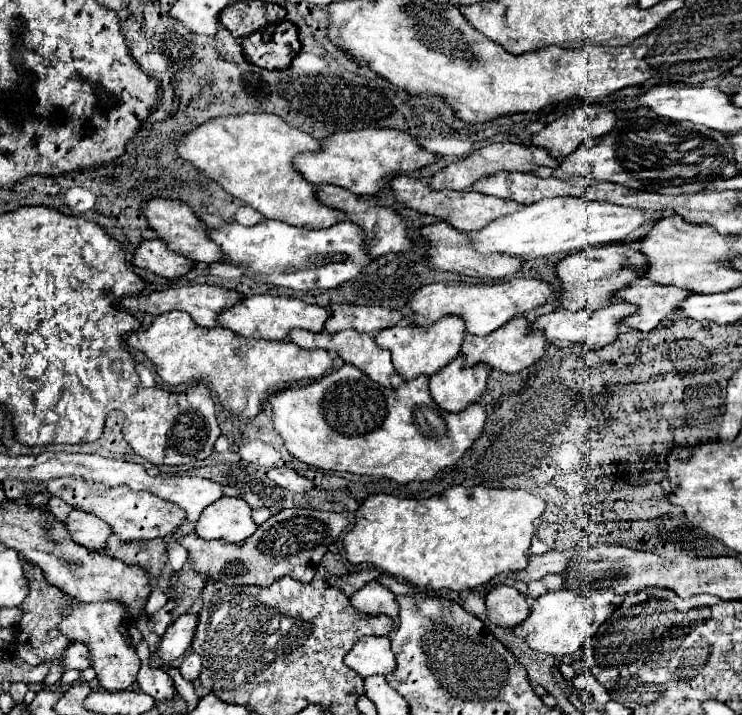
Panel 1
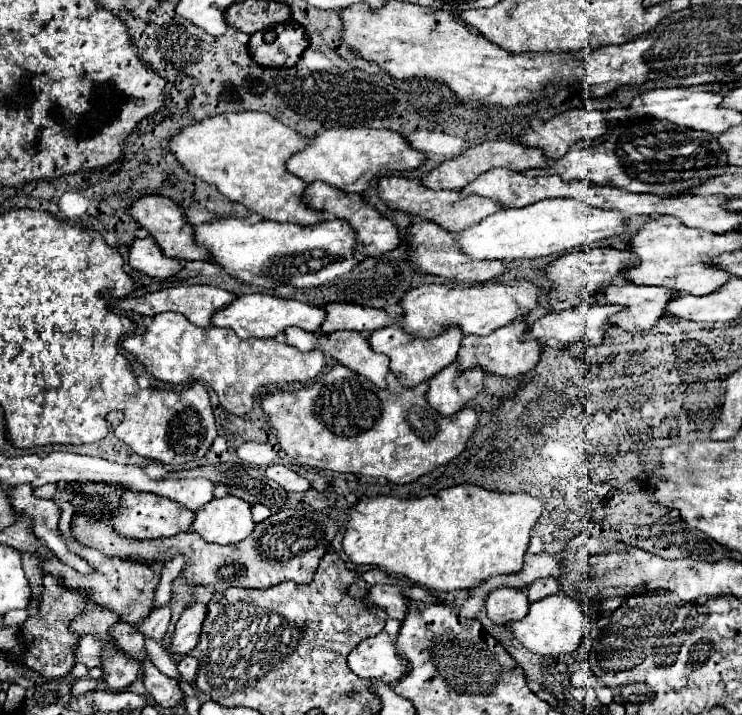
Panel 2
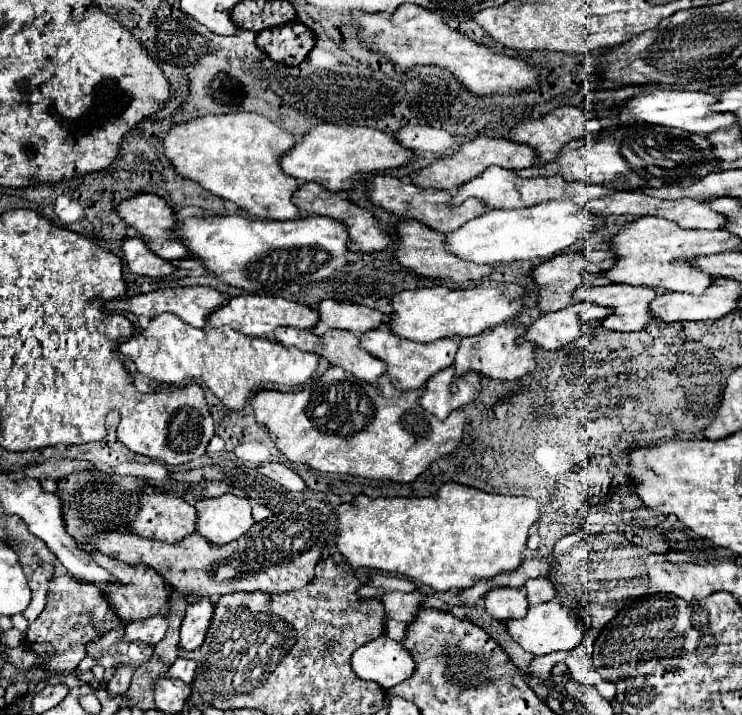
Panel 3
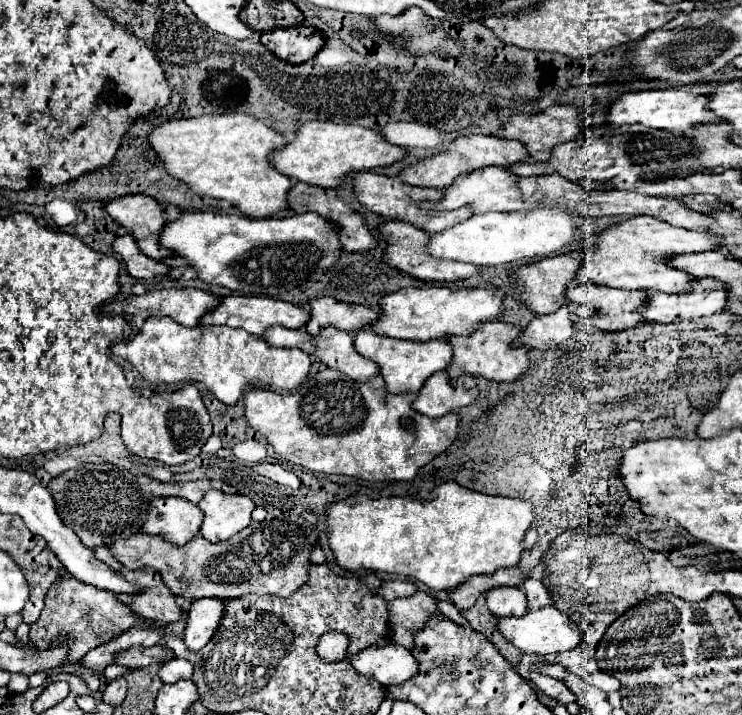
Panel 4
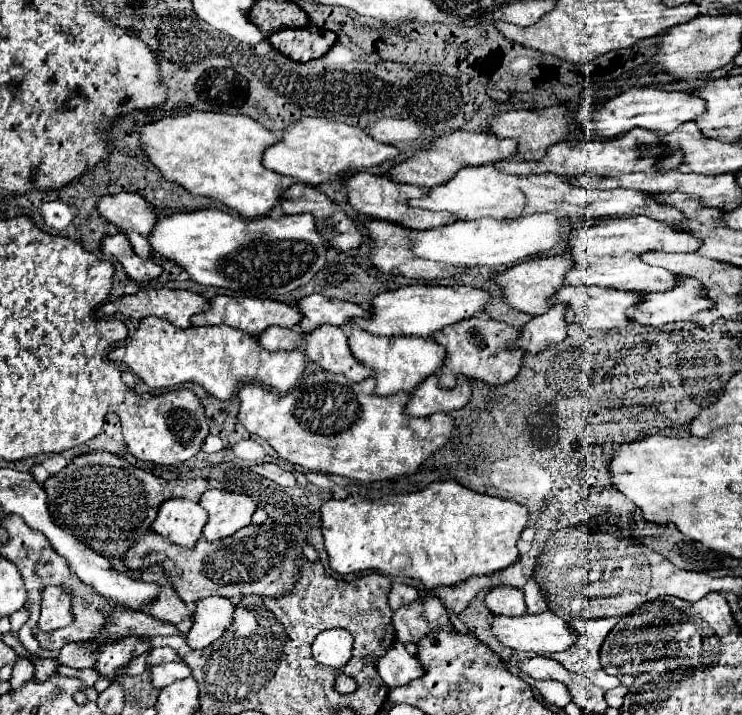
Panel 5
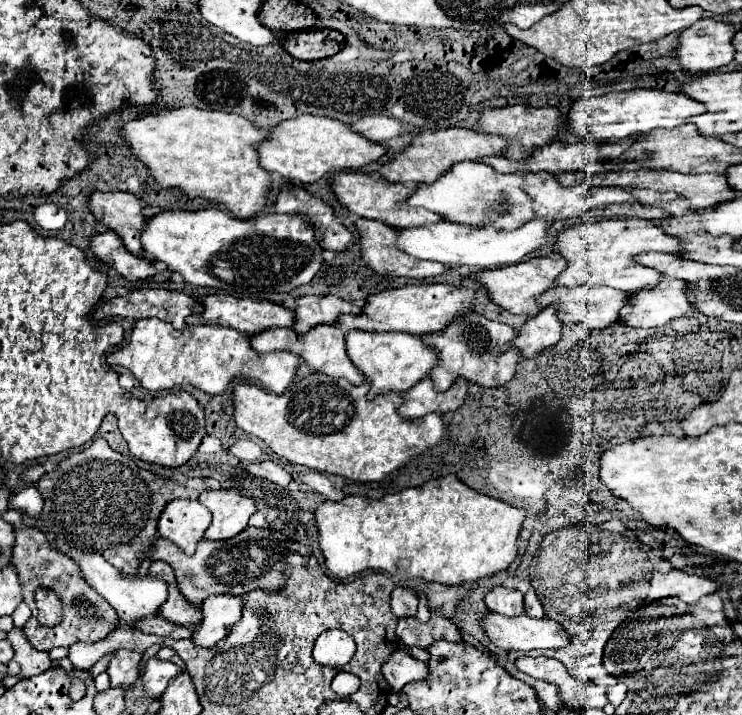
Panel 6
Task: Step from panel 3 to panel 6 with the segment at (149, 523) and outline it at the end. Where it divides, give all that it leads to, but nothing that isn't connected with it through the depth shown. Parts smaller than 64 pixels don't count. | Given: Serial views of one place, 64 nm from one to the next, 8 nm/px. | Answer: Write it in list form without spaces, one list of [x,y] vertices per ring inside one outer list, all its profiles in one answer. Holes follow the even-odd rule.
[[[178,498],[172,500],[158,522],[160,538],[166,538],[186,554],[196,552],[196,544],[204,538],[208,524],[212,522],[212,514],[198,500]]]

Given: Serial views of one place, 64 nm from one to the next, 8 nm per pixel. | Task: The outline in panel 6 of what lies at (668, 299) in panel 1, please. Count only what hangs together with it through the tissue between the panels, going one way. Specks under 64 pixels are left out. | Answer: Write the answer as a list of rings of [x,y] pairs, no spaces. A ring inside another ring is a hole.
[[[556,286],[544,292],[544,296],[540,296],[540,308],[558,304],[558,316],[564,324],[582,322],[588,328],[606,328],[612,322],[618,322],[618,312],[626,302],[628,302],[628,294],[606,286],[576,286],[576,288]]]

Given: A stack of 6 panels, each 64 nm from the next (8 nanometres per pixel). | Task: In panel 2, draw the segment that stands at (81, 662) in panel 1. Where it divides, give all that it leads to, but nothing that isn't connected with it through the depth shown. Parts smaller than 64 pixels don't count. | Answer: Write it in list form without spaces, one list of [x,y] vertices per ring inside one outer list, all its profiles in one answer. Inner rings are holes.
[[[96,636],[80,638],[80,644],[76,648],[76,662],[86,664],[88,668],[94,668],[100,664],[100,640],[96,640]]]

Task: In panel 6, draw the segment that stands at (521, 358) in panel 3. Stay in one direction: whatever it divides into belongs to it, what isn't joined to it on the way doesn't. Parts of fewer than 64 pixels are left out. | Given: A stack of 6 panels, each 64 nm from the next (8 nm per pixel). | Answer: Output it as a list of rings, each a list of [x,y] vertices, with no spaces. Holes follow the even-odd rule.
[[[464,312],[464,316],[456,316],[456,320],[448,324],[448,328],[434,332],[432,336],[422,336],[422,338],[426,346],[438,352],[438,364],[430,372],[430,378],[434,380],[434,388],[438,392],[448,390],[454,378],[458,376],[482,388],[502,386],[514,376],[516,364],[520,360],[520,352],[512,346],[516,338],[516,330],[506,324],[492,322],[476,312]]]

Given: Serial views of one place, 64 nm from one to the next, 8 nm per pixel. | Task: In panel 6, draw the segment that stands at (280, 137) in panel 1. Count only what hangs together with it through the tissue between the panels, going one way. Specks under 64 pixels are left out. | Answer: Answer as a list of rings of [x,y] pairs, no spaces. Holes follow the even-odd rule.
[[[194,106],[160,110],[126,122],[120,128],[120,136],[162,188],[180,188],[188,198],[220,202],[236,218],[250,218],[266,204],[272,178],[260,168],[254,146],[264,140],[266,132],[240,114],[200,110]]]

